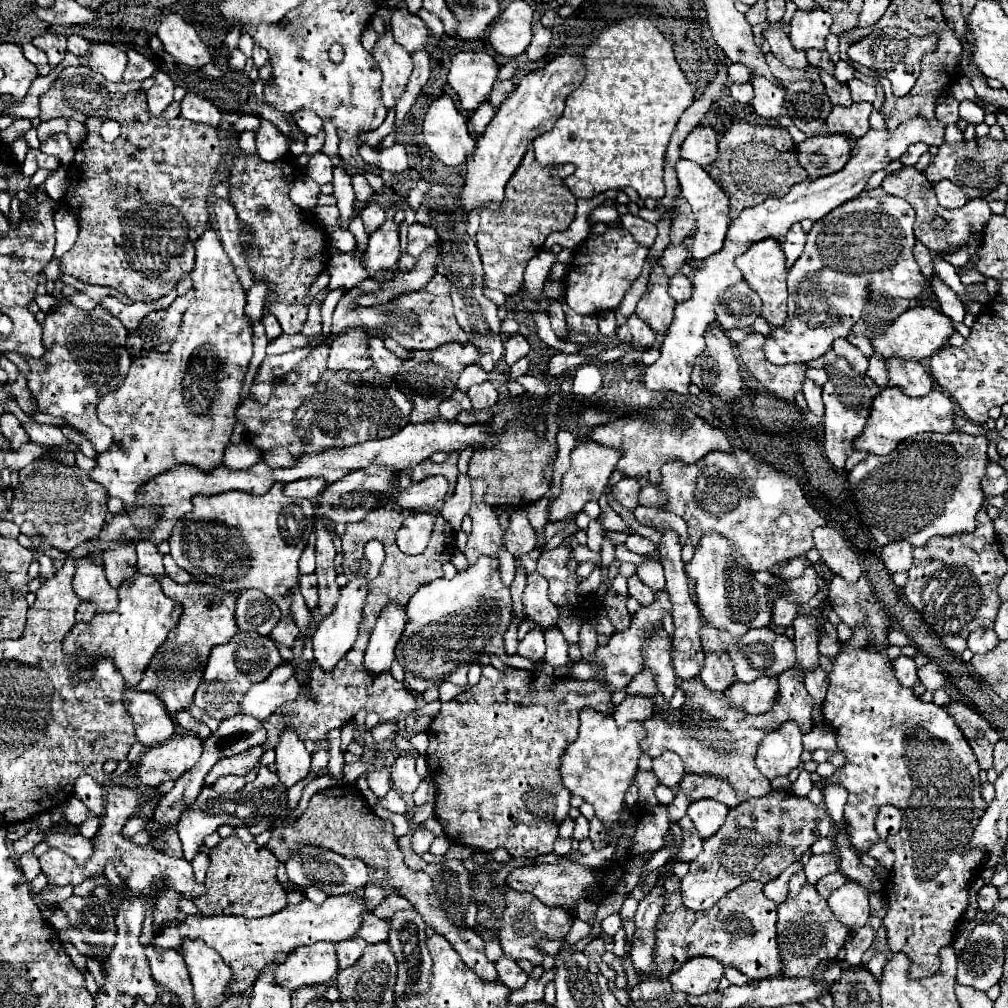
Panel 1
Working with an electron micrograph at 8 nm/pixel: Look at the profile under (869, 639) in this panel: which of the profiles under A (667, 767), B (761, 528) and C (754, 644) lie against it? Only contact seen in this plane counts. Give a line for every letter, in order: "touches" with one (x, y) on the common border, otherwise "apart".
A: apart
B: apart
C: apart

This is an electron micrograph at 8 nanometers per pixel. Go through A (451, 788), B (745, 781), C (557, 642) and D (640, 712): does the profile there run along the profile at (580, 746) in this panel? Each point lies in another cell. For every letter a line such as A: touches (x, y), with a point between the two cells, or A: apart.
A: touches (574, 741)
B: touches (643, 738)
C: apart
D: touches (627, 724)

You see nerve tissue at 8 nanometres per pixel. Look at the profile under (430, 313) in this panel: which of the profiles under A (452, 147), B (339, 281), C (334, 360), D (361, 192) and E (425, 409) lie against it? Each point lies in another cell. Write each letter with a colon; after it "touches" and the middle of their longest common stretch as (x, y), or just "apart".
A: apart
B: touches (359, 284)
C: touches (351, 328)
D: apart
E: touches (440, 347)

